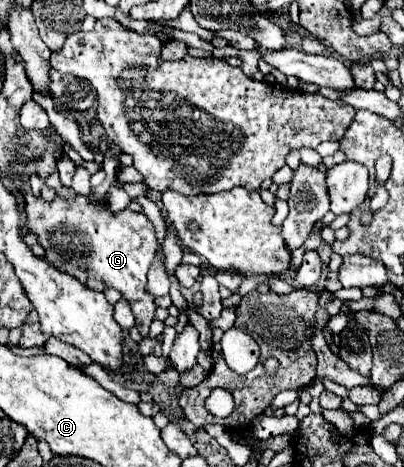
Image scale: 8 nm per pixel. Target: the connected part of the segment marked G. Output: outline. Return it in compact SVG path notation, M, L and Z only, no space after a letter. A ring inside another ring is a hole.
M29 187L25 189L25 211L27 227L37 233L39 243L45 249L45 259L95 291L107 287L117 289L129 301L141 337L149 337L149 325L155 319L157 305L145 285L149 265L157 251L157 237L145 213L125 209L113 215L107 205L89 205L87 197L81 195L75 201L65 201L61 197L43 201L37 199Z

